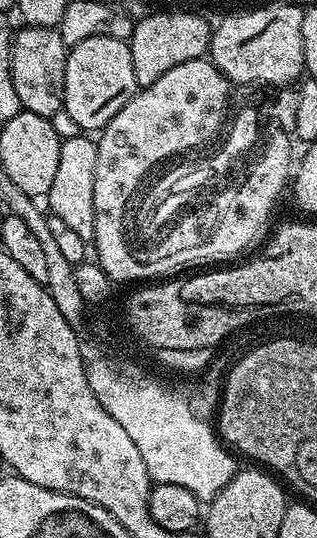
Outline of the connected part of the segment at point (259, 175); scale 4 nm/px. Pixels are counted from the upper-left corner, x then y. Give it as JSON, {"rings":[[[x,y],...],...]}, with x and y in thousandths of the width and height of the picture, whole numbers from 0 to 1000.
{"rings":[[[656,106],[590,112],[590,119],[552,119],[539,134],[514,134],[502,149],[473,160],[448,160],[420,184],[338,229],[331,240],[315,243],[303,258],[306,288],[300,290],[300,349],[293,351],[293,439],[287,455],[306,463],[300,485],[338,506],[338,513],[356,519],[360,526],[426,524],[448,520],[495,520],[511,513],[533,513],[568,507],[571,500],[590,494],[628,498],[640,485],[666,487],[653,491],[710,491],[744,472],[770,468],[782,457],[808,459],[826,452],[852,433],[858,416],[855,405],[868,383],[899,349],[909,348],[924,316],[899,316],[899,301],[886,301],[886,316],[811,316],[817,305],[849,294],[849,271],[855,260],[874,249],[893,249],[890,240],[868,223],[849,227],[823,221],[817,197],[804,190],[798,177],[785,175],[770,162],[738,164],[722,145],[691,134],[691,126]]]}

